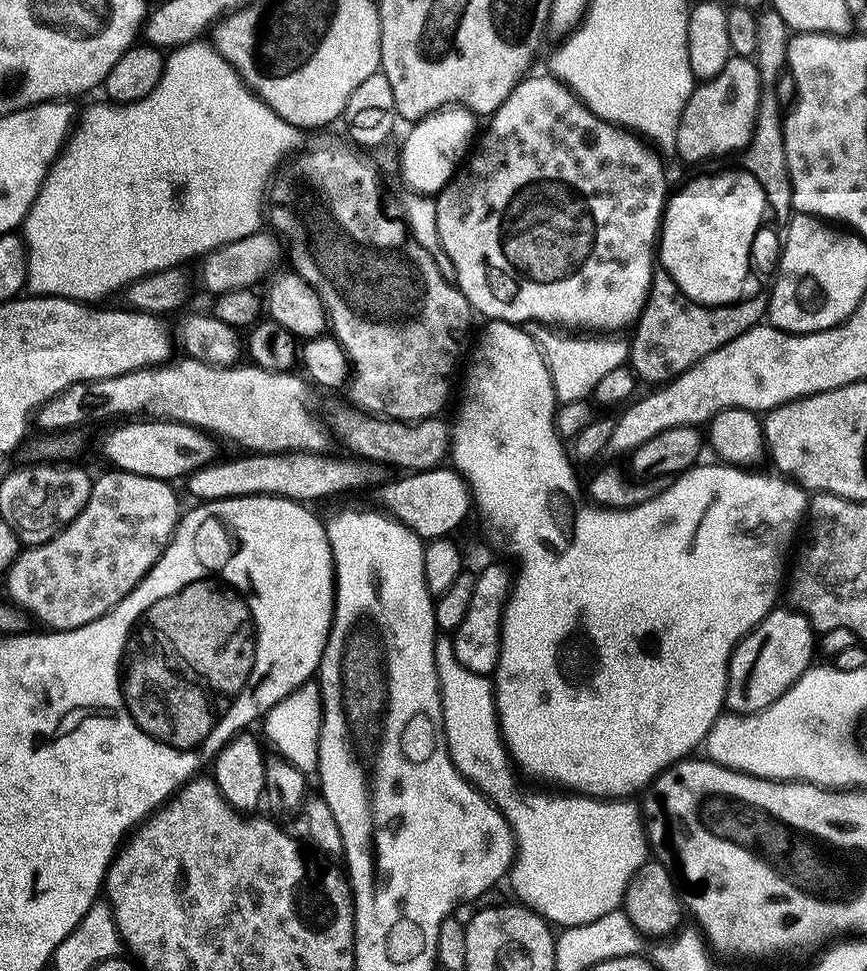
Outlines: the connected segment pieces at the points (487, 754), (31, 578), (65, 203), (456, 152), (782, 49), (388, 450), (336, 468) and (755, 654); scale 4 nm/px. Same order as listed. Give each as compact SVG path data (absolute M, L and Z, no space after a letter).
M444 638L437 639L436 669L440 675L440 693L444 699L444 733L448 739L448 753L452 755L454 766L483 796L487 796L488 799L499 808L500 813L508 819L508 824L512 827L512 833L516 835L516 858L510 873L510 884L512 880L512 888L516 891L517 896L515 896L515 899L519 901L521 905L527 906L533 910L560 908L560 912L564 916L580 916L576 918L578 918L578 922L582 925L596 922L598 919L604 918L606 914L619 911L619 908L624 903L625 892L629 888L634 874L637 873L650 858L647 829L644 827L641 807L630 800L605 801L596 800L587 796L577 796L575 794L556 794L560 796L551 796L551 794L548 793L551 791L548 790L540 790L544 792L527 792L527 790L516 781L518 772L514 767L512 757L508 755L508 747L504 745L504 735L500 733L500 717L496 714L496 694L493 681L486 676L470 674L470 670L466 670L466 666L462 666L462 662L458 662L458 658L454 654L452 641L448 638L445 638L445 640Z
M108 470L108 473L106 473L101 480L99 477L99 479L93 483L90 502L86 502L86 510L82 510L82 514L78 514L78 518L70 526L66 526L66 530L62 530L62 534L55 536L49 544L43 544L37 548L25 547L23 551L21 551L15 562L13 562L12 567L9 568L6 573L8 592L12 595L13 600L11 600L11 603L15 605L17 609L25 608L38 623L45 624L45 629L54 632L78 630L82 626L90 626L94 622L98 622L98 618L110 614L148 577L150 570L154 570L154 566L162 558L162 554L168 549L170 542L176 536L176 528L180 525L182 519L182 511L180 512L180 500L176 497L176 492L172 488L175 487L167 480L142 478L138 474L130 474L129 472L121 472L119 470Z
M197 42L187 44L185 48L175 49L167 57L168 65L164 71L162 82L158 86L158 90L154 90L154 94L150 94L150 98L146 98L137 104L113 104L111 102L103 102L104 104L96 104L88 113L79 117L78 123L75 125L74 131L71 133L70 139L64 146L60 159L52 166L52 172L46 178L46 182L42 186L42 190L38 194L38 198L34 202L34 206L30 210L30 214L24 220L22 235L25 244L28 246L28 288L38 296L60 296L63 300L74 300L77 302L92 302L88 300L104 300L107 296L112 296L115 292L123 293L134 282L145 280L147 276L153 276L156 272L166 272L169 268L180 268L184 266L187 260L203 258L210 252L216 252L219 248L225 248L228 244L233 244L239 240L245 240L256 235L266 224L266 197L270 192L270 185L274 177L279 173L282 165L293 154L301 151L300 136L301 129L290 126L282 118L278 118L278 114L274 114L274 110L268 105L260 101L260 97L244 83L244 79L236 73L236 68L230 66L230 62L226 62L226 58L222 58L222 54L217 52L215 47L208 42Z
M453 106L442 112L436 112L432 116L427 116L411 129L412 133L404 140L404 153L400 156L400 172L404 175L405 182L416 191L413 193L424 198L435 198L440 195L440 192L454 179L456 173L465 163L466 157L478 136L476 123L478 123L477 117L467 108Z
M764 10L758 16L758 50L754 57L760 81L764 83L764 97L760 99L760 113L756 123L756 133L750 142L750 146L743 153L743 167L758 178L762 190L768 195L768 207L771 215L783 222L788 222L794 215L792 207L792 183L788 177L786 166L786 142L784 141L785 113L780 112L780 100L772 93L772 87L780 80L780 75L785 75L788 67L788 43L792 41L793 33L786 26L783 18L775 10Z
M347 407L333 410L330 428L335 439L346 444L355 457L366 462L373 460L376 464L405 468L403 471L408 474L429 472L431 468L441 467L449 459L452 451L452 428L444 418L421 420L418 424L402 424L399 420L386 420L370 416L355 407Z
M285 452L240 456L238 460L221 459L217 463L208 464L187 477L188 492L196 502L233 500L243 496L282 496L286 500L312 506L315 505L315 500L328 500L342 492L352 492L368 480L368 472L363 468L363 463L352 458L335 460L332 454Z
M792 608L773 609L736 648L728 670L725 709L731 715L753 716L778 702L813 667L818 638L810 621Z

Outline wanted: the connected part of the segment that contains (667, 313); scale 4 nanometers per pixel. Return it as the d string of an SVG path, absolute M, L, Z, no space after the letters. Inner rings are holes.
M659 248L656 268L651 294L636 323L629 349L632 372L639 381L652 384L650 386L669 383L681 376L710 354L725 348L734 338L741 337L750 329L761 325L769 311L769 293L762 292L762 284L756 279L752 268L744 274L739 296L723 303L689 298L688 292L684 292L680 281L676 280L668 264L665 264L664 252Z

